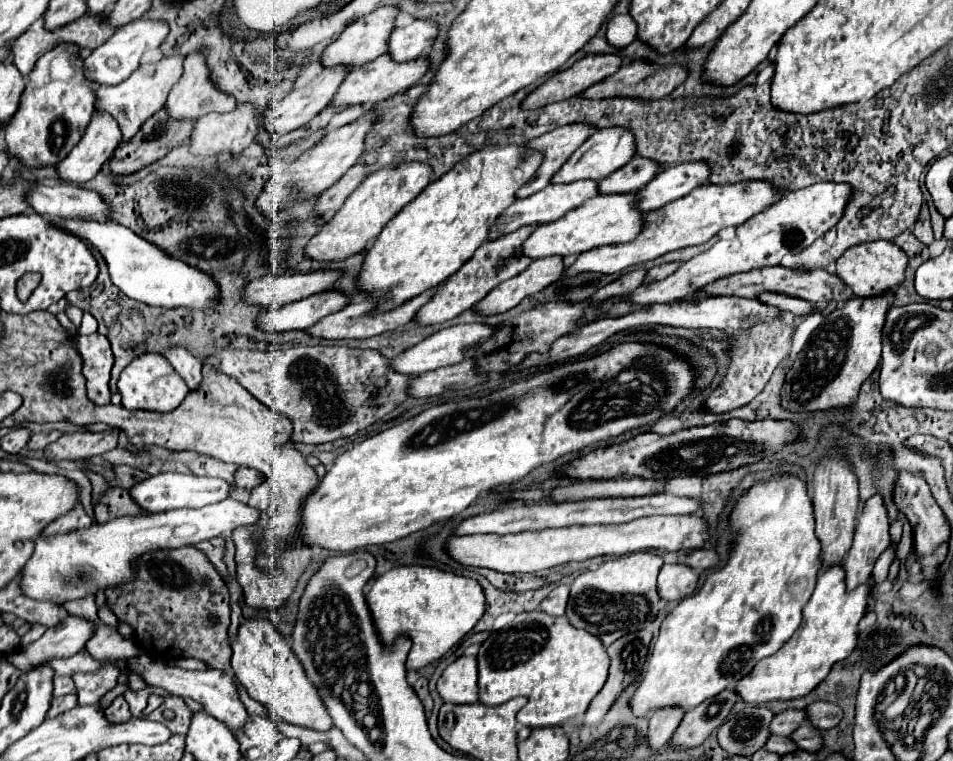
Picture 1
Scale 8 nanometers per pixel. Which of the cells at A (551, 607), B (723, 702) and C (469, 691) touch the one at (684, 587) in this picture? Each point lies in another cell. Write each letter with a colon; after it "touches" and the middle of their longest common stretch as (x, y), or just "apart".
A: apart
B: apart
C: apart

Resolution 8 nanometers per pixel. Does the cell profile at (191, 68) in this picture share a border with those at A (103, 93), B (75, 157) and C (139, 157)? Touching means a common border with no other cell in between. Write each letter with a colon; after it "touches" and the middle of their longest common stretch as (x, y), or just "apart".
A: touches (174, 83)
B: apart
C: touches (174, 120)

